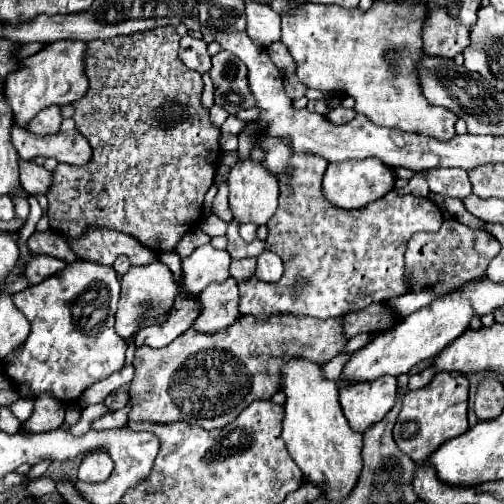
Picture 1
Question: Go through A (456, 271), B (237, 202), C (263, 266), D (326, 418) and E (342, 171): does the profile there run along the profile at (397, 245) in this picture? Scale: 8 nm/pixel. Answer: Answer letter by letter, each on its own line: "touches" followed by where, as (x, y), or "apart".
A: touches (407, 246)
B: touches (277, 200)
C: touches (283, 270)
D: apart
E: touches (345, 208)

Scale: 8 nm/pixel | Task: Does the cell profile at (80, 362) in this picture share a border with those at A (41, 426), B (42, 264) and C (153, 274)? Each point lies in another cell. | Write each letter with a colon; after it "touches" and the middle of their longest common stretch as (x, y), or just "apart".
A: touches (53, 397)
B: touches (49, 276)
C: touches (115, 313)

